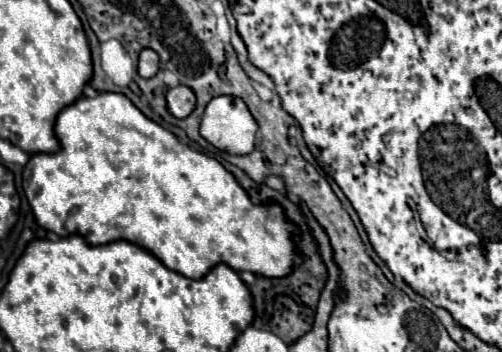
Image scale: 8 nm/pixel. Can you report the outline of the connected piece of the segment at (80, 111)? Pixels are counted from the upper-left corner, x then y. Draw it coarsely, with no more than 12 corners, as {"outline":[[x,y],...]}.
{"outline":[[123,94],[67,106],[45,230],[285,278],[297,224]]}

